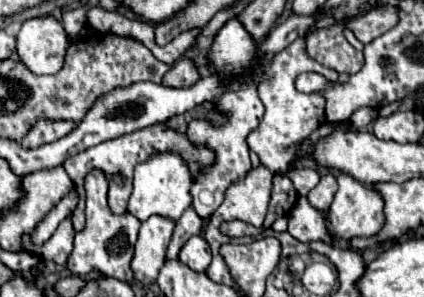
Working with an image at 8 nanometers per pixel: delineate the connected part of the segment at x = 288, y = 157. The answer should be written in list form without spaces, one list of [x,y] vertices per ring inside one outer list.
[[[306,36],[296,38],[288,48],[284,48],[280,54],[274,56],[274,62],[270,62],[270,66],[262,76],[262,82],[258,84],[258,94],[266,106],[266,114],[258,130],[254,130],[254,134],[250,134],[248,138],[248,146],[260,156],[260,162],[274,174],[286,174],[290,162],[298,152],[300,142],[326,122],[324,98],[320,94],[302,94],[294,88],[294,78],[300,72],[320,72],[330,80],[338,78],[336,70],[324,68],[314,58],[310,58],[310,54],[306,52]]]

